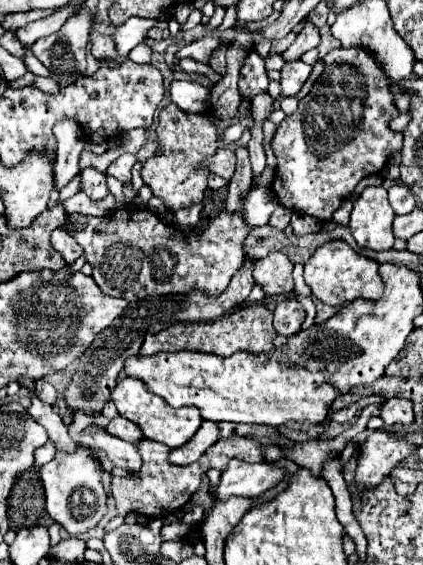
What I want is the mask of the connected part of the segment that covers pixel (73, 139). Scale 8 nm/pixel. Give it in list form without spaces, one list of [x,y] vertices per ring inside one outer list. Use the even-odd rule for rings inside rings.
[[[60,121],[54,127],[54,135],[58,139],[58,157],[54,163],[56,185],[54,191],[60,191],[74,175],[80,173],[78,159],[80,151],[84,149],[84,135],[82,129],[72,121]]]

